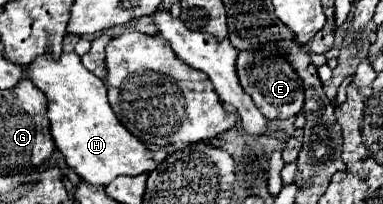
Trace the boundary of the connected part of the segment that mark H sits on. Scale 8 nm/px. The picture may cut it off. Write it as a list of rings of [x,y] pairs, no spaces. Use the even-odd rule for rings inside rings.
[[[62,53],[60,61],[52,55],[38,57],[26,69],[30,81],[48,97],[48,119],[56,147],[66,157],[66,163],[90,185],[106,187],[118,175],[142,175],[156,169],[152,151],[140,143],[114,115],[106,85],[100,77],[88,71],[76,53]]]

